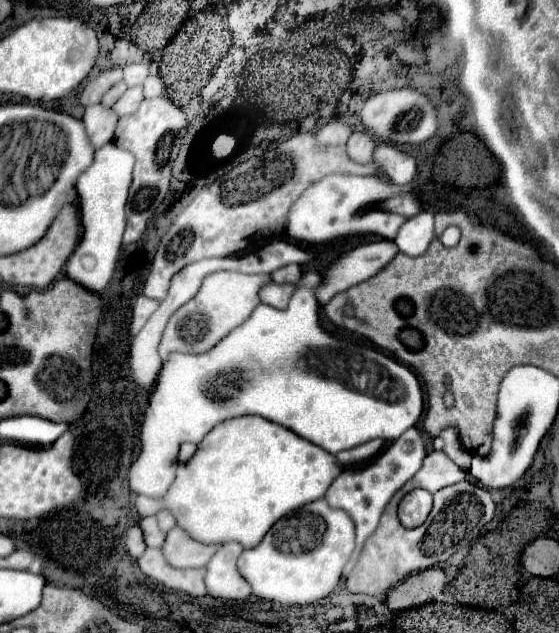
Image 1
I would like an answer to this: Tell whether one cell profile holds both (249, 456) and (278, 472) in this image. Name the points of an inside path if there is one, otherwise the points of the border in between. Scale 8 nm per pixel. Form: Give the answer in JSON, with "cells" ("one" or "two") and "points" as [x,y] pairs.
{"cells":"one","points":[[263,468]]}

